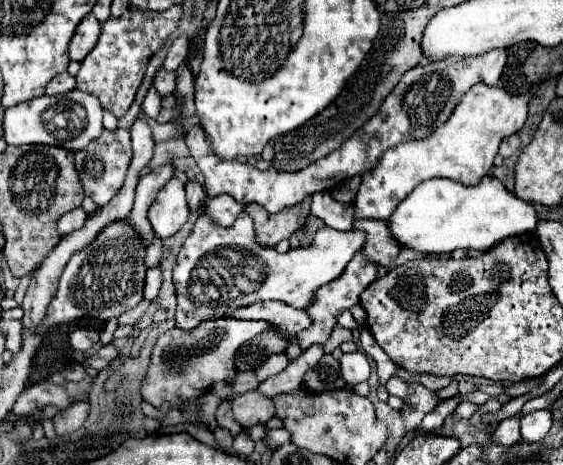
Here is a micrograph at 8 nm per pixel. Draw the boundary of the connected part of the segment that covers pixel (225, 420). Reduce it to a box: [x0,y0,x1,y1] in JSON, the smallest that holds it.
[217,401,241,435]

